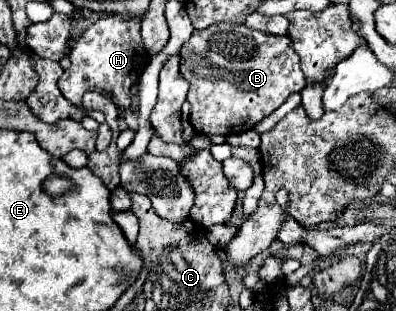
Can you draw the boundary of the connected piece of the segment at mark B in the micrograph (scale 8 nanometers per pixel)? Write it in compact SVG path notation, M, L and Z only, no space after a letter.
M213 24L205 30L195 30L187 44L181 48L181 76L189 82L187 100L191 104L191 124L201 134L223 134L229 136L239 130L251 130L261 118L279 108L291 92L301 92L305 88L305 76L299 68L299 58L291 48L287 36L263 34L245 28L245 24Z

